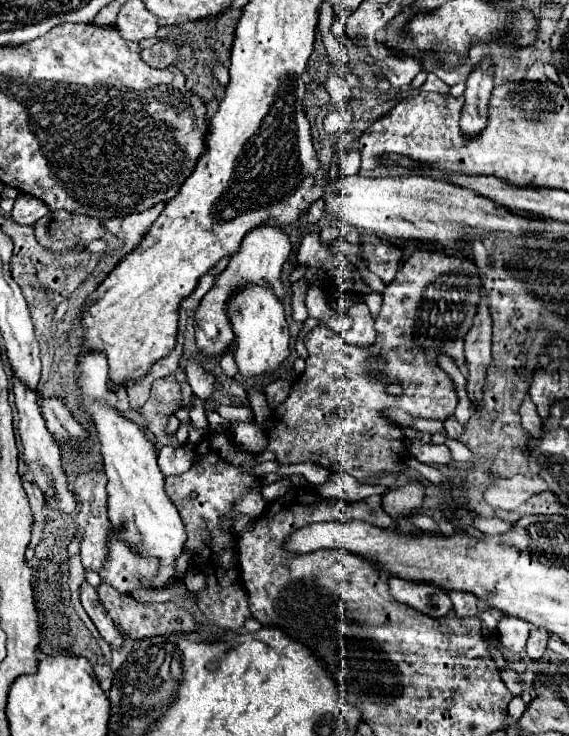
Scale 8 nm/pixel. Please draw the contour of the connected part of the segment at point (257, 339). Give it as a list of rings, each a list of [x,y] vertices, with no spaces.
[[[243,288],[227,302],[227,316],[231,318],[233,332],[237,336],[235,362],[239,374],[245,378],[253,378],[277,372],[289,356],[289,330],[283,304],[277,300],[271,288]]]

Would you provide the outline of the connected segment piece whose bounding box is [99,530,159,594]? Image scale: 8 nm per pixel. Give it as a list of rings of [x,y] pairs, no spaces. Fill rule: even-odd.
[[[113,530],[109,532],[109,558],[99,574],[103,582],[125,594],[135,588],[146,588],[142,581],[151,580],[157,568],[159,564],[155,564],[155,560],[137,558],[129,552],[129,548],[117,538]]]

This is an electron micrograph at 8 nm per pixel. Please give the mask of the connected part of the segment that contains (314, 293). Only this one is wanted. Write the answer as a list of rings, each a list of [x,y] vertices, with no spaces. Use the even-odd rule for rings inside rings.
[[[311,284],[307,290],[307,298],[305,298],[309,316],[321,318],[321,322],[327,322],[327,314],[333,314],[333,308],[327,304],[325,300],[325,290],[321,284]]]

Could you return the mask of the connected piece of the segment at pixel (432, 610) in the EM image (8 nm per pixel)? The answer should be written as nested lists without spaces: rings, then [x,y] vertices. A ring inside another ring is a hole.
[[[389,578],[391,596],[417,612],[423,612],[433,618],[443,618],[453,610],[453,602],[445,590],[435,588],[433,584],[415,584],[401,578]]]

